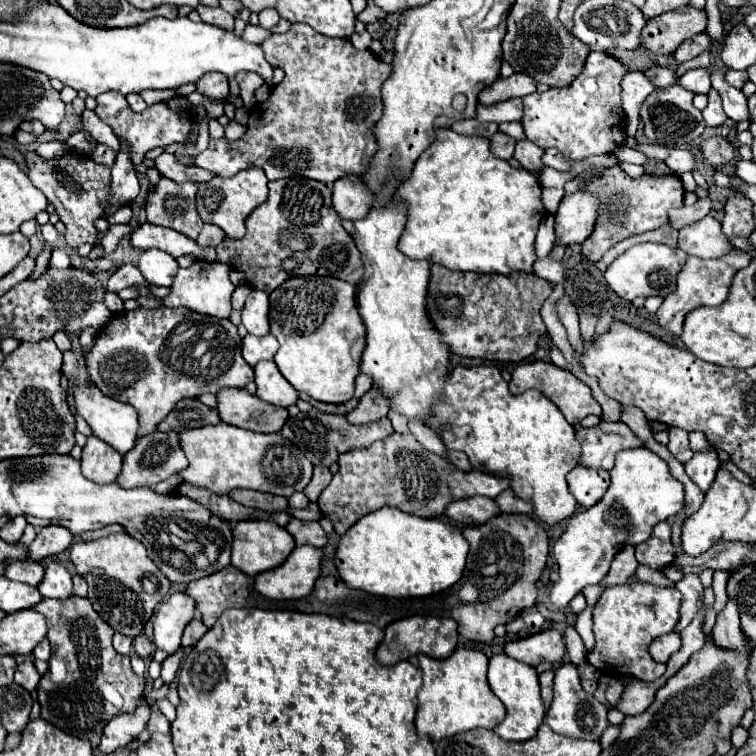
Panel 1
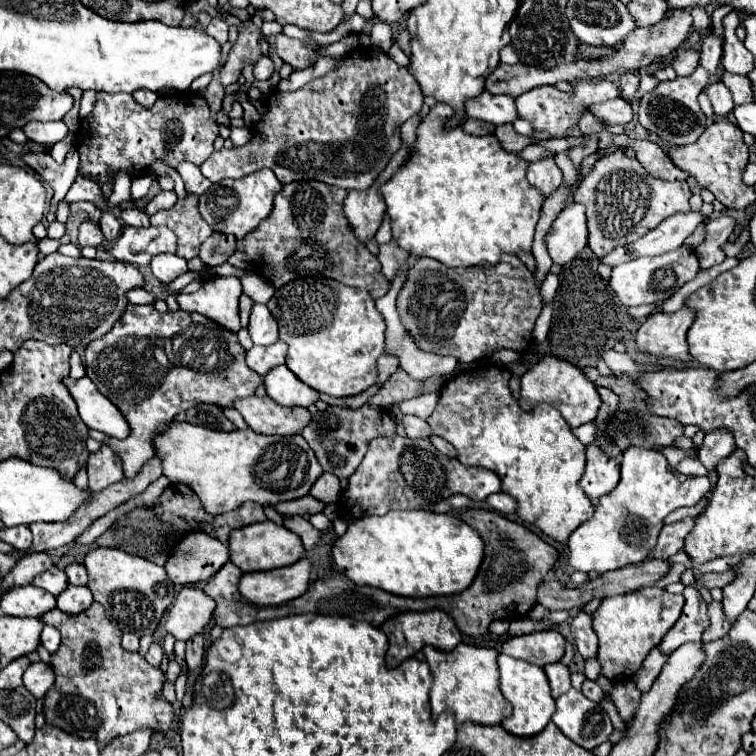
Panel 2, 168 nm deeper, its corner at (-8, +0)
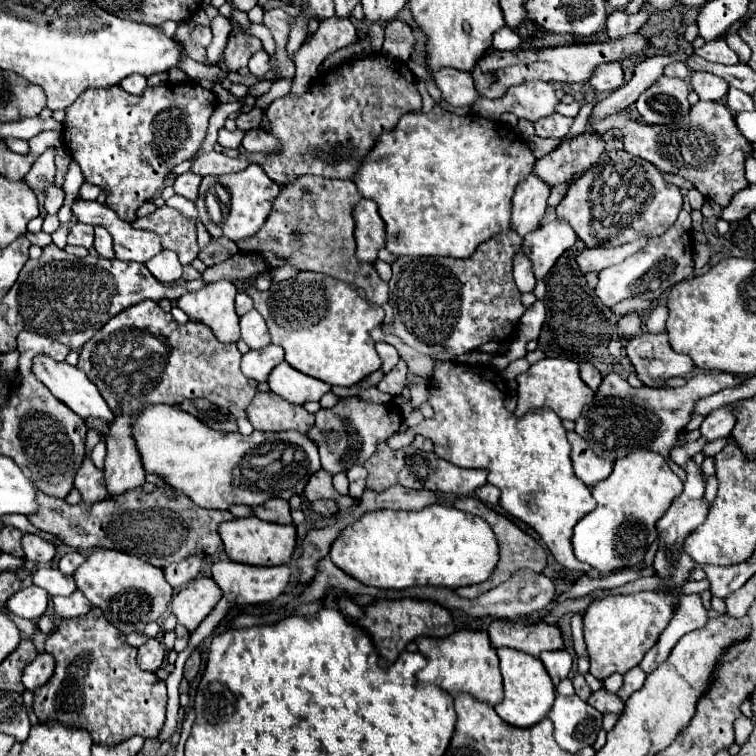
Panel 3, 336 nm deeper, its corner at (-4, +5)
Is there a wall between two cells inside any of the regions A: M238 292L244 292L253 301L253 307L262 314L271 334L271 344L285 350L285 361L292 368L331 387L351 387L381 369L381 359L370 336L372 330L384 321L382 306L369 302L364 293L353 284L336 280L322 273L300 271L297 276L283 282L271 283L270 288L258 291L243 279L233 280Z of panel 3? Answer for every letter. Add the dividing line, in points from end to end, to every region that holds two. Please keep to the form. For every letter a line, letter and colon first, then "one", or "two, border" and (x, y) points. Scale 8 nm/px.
A: one

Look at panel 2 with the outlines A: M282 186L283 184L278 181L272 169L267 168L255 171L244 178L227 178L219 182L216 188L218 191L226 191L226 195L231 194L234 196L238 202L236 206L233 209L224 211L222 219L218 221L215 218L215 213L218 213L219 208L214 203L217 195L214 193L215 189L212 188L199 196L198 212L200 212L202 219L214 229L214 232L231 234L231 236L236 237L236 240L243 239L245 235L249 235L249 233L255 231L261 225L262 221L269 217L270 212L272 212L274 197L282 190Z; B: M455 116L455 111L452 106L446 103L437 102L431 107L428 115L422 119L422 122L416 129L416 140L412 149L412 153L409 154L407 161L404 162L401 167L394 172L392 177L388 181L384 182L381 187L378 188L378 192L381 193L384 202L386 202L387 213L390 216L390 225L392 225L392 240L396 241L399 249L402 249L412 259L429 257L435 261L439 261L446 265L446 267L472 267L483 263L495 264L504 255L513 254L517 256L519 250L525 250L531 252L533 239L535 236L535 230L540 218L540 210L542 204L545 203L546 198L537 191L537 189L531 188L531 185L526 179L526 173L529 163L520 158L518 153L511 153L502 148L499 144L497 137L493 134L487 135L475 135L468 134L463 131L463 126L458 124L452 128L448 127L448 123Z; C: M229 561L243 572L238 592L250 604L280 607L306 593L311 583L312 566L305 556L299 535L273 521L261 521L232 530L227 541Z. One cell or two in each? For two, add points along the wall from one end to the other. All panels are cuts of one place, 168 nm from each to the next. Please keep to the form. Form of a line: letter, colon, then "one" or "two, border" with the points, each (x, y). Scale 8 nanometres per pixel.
A: one
B: one
C: two, border (304, 555), (287, 566), (243, 573)

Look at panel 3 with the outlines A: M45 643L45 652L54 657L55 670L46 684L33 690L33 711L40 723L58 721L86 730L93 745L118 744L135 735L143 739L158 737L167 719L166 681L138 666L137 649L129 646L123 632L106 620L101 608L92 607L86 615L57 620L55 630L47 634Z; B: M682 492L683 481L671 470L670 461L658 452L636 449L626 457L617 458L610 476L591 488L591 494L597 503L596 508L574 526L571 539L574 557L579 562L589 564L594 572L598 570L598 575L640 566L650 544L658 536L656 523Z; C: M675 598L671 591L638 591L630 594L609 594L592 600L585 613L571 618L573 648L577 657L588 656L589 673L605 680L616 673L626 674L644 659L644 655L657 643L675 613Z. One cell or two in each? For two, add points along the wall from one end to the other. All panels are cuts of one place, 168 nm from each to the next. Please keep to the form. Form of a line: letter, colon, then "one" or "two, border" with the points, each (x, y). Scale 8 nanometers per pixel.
A: one
B: one
C: two, border (583, 613), (582, 635), (588, 654)

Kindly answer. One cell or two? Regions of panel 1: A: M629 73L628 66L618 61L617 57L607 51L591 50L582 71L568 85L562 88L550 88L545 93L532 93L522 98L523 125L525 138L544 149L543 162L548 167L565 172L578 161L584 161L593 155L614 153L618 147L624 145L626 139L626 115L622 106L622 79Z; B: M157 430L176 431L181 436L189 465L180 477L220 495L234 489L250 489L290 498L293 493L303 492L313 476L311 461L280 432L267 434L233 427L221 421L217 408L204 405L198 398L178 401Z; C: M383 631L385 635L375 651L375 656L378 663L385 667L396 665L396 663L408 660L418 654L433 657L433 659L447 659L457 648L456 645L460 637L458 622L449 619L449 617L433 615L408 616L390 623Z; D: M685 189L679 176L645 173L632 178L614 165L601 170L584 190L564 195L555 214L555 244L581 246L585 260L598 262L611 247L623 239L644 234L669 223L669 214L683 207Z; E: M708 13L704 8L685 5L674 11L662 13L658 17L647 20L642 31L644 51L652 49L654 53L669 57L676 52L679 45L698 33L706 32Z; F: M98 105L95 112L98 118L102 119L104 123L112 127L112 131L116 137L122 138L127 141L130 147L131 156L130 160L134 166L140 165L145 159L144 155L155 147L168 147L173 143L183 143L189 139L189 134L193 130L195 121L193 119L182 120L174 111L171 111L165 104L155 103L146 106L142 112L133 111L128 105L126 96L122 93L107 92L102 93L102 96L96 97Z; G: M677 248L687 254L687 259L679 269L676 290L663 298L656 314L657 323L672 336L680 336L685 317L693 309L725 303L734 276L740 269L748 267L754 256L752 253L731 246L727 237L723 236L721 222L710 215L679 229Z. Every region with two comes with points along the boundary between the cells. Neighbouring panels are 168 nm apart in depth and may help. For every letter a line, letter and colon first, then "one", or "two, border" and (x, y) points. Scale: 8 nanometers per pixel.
A: two, border (544, 150), (547, 147), (554, 147), (561, 154), (568, 167)
B: two, border (220, 419), (215, 424), (189, 428), (178, 433)
C: one
D: two, border (584, 190), (593, 191), (601, 204), (592, 232), (579, 244)
E: one
F: one
G: two, border (731, 246), (725, 253), (717, 257), (687, 256)

